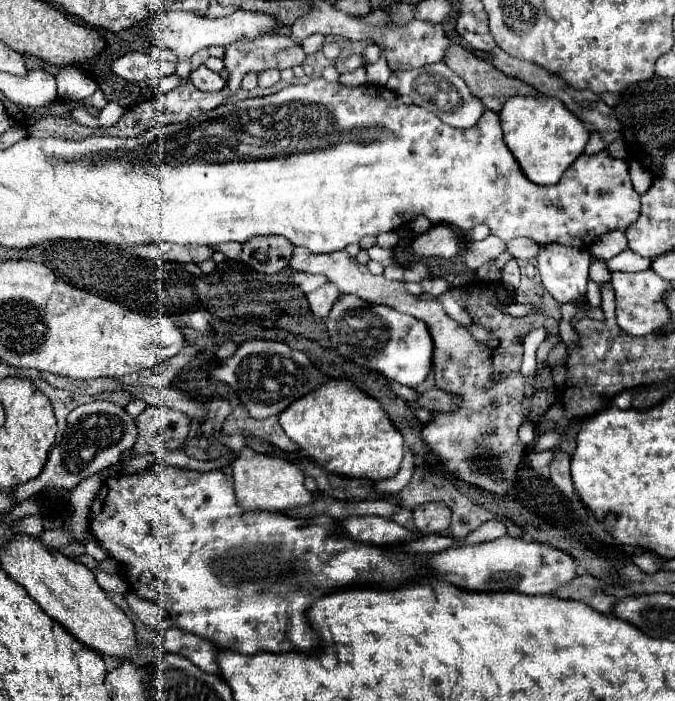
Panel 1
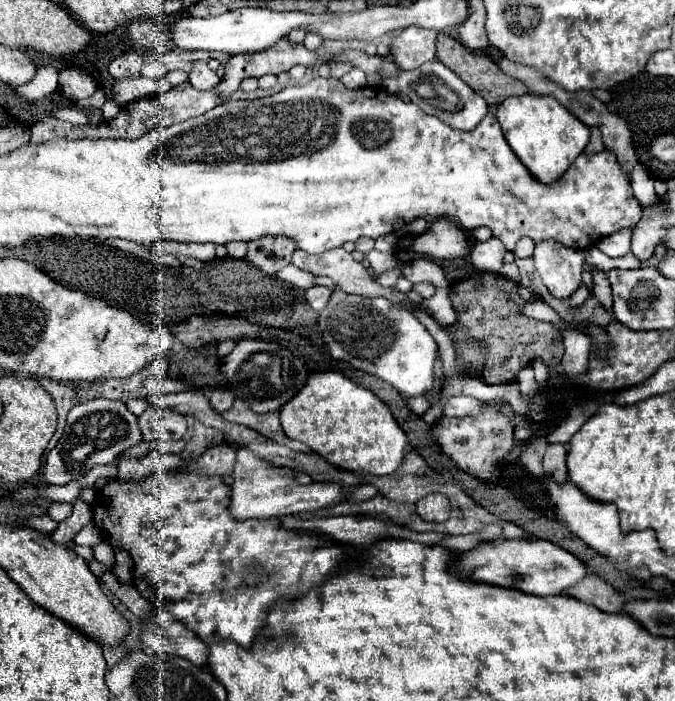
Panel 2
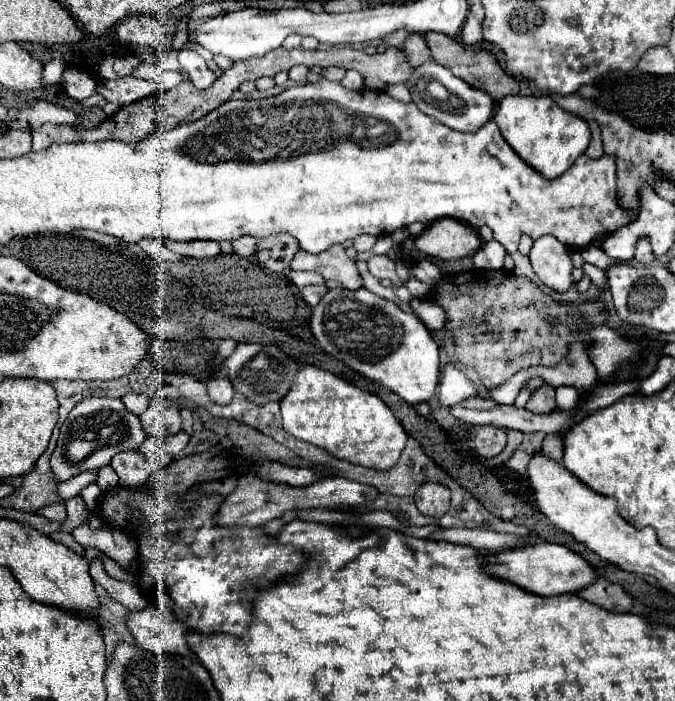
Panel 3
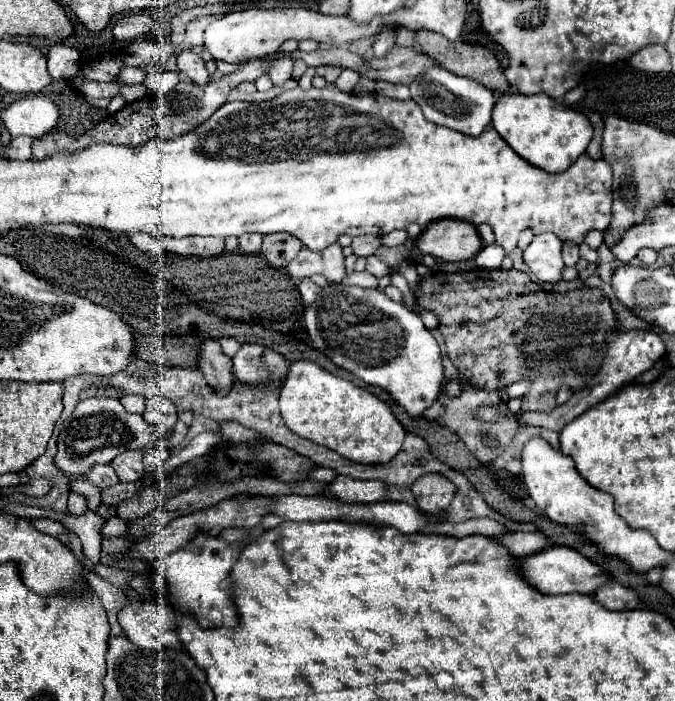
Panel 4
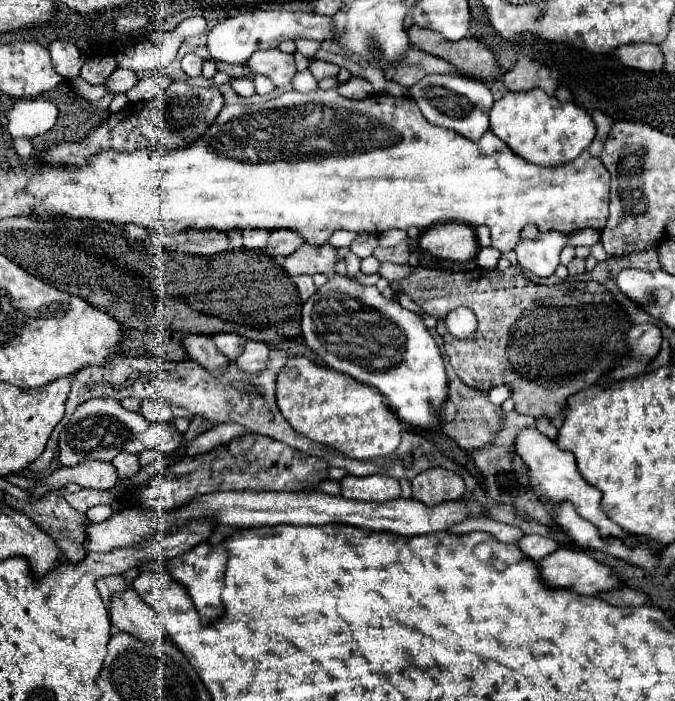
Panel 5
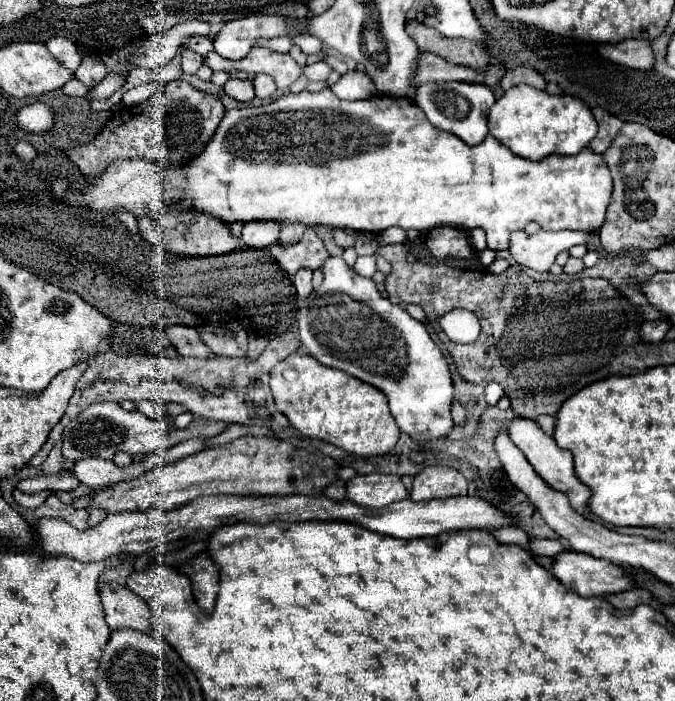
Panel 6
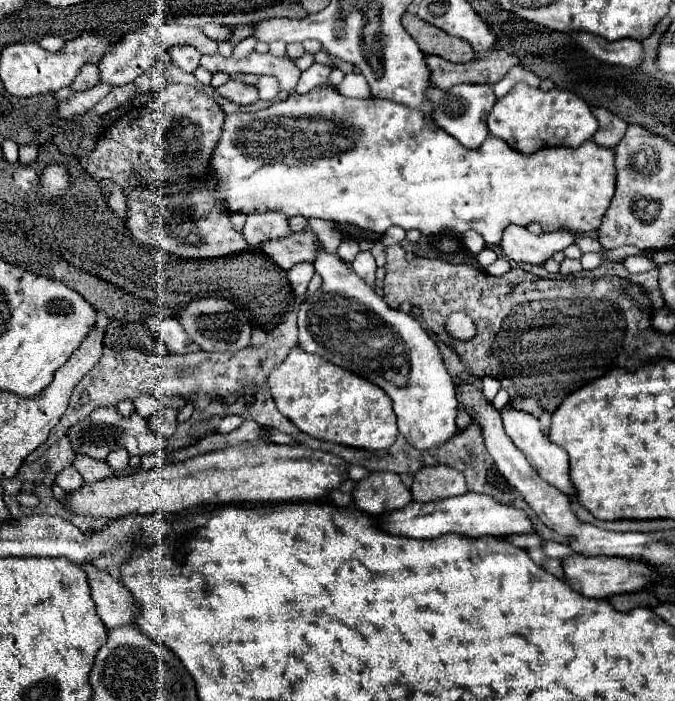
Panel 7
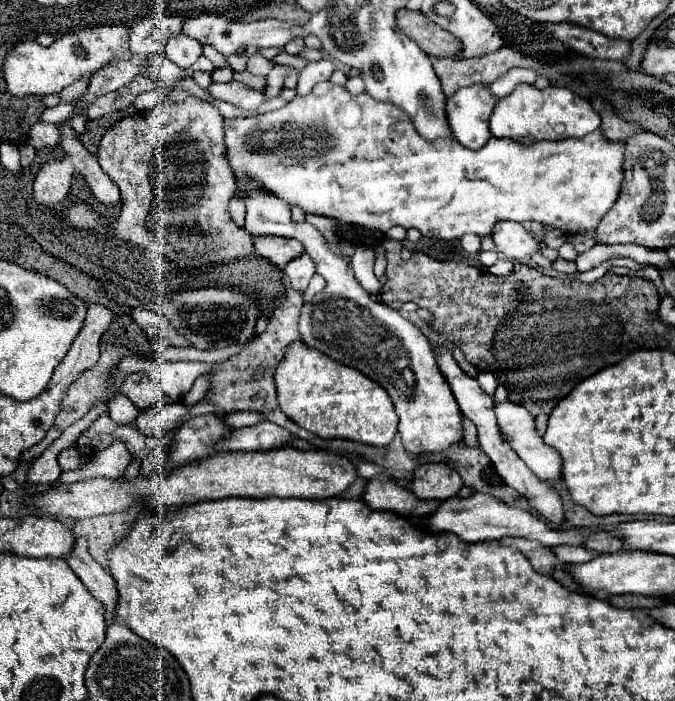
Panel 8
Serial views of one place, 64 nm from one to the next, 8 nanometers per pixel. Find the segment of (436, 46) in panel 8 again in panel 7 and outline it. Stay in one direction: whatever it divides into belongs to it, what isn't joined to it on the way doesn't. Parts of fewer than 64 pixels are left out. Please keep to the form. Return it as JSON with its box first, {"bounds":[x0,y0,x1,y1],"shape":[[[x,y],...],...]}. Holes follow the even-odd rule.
{"bounds":[402,14,476,62],"shape":[[[404,14],[402,26],[418,42],[418,46],[424,54],[436,54],[450,62],[472,62],[476,58],[476,54],[474,54],[472,46],[468,46],[468,42],[448,36],[446,32],[420,20],[418,16]]]}

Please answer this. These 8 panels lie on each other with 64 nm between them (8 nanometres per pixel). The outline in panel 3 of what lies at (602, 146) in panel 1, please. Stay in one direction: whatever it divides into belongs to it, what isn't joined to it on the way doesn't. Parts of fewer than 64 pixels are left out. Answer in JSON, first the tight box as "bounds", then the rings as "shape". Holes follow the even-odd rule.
{"bounds":[586,122,604,158],"shape":[[[590,122],[590,130],[592,130],[592,140],[590,140],[590,146],[586,150],[586,154],[590,158],[600,158],[604,152],[602,152],[602,140],[600,140],[600,128],[596,122]]]}

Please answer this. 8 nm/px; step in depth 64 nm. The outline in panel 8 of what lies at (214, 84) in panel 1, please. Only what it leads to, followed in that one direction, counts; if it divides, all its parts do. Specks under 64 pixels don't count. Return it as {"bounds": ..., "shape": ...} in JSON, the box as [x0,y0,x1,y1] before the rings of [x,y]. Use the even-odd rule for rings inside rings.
{"bounds":[166,34,202,68],"shape":[[[184,34],[170,38],[166,48],[166,56],[180,68],[190,68],[200,58],[200,54],[202,54],[202,46]]]}

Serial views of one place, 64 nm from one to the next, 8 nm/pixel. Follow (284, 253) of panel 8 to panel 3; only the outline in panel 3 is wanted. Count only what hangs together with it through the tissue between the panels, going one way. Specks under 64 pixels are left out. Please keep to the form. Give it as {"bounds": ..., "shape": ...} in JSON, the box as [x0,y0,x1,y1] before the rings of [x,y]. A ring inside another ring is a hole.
{"bounds":[290,244,364,290],"shape":[[[336,244],[328,248],[322,254],[308,254],[304,250],[298,250],[292,258],[290,268],[294,270],[310,270],[322,274],[326,280],[340,282],[346,290],[358,290],[364,286],[362,276],[356,268],[356,262],[346,256],[346,250],[342,244]]]}

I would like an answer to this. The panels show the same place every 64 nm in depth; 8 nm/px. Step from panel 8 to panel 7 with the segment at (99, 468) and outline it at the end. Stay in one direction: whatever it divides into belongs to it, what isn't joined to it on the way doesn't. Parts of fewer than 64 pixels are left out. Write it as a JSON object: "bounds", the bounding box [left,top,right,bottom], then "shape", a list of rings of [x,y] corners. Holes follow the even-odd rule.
{"bounds":[54,450,128,492],"shape":[[[114,450],[110,452],[110,456],[106,458],[106,462],[110,464],[112,470],[124,470],[128,466],[128,452],[126,450]],[[70,466],[70,468],[64,468],[62,472],[56,474],[54,484],[58,484],[62,490],[70,492],[70,490],[76,490],[78,486],[82,486],[82,476],[76,472],[74,466]]]}

